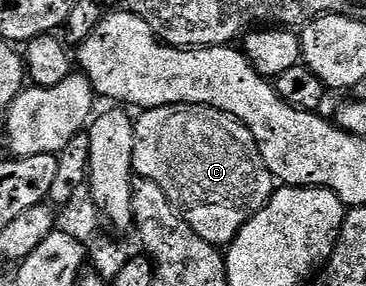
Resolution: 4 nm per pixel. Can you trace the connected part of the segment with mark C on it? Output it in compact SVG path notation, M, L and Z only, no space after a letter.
M165 105L164 107L156 107L155 109L147 109L134 122L134 172L139 178L156 183L161 189L166 190L171 201L178 206L182 212L182 217L192 227L192 231L196 231L196 235L200 235L200 239L204 239L209 245L219 247L229 246L230 242L237 237L239 231L249 223L263 207L270 204L270 197L274 194L276 188L276 179L272 175L272 171L264 163L264 155L262 148L258 146L258 141L252 135L252 131L243 121L236 120L230 113L220 111L216 107L208 107L207 105Z

